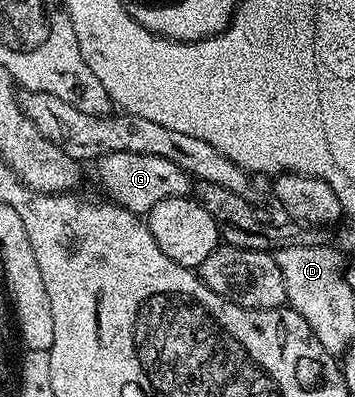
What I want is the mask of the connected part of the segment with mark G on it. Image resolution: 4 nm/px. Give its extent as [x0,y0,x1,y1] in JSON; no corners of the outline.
[93,151,193,217]

